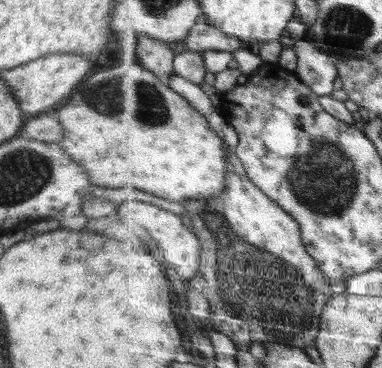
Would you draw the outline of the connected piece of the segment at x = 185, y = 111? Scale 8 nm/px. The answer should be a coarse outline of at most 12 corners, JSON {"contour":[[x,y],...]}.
{"contour":[[129,54],[76,84],[59,145],[92,184],[229,186],[224,139]]}

